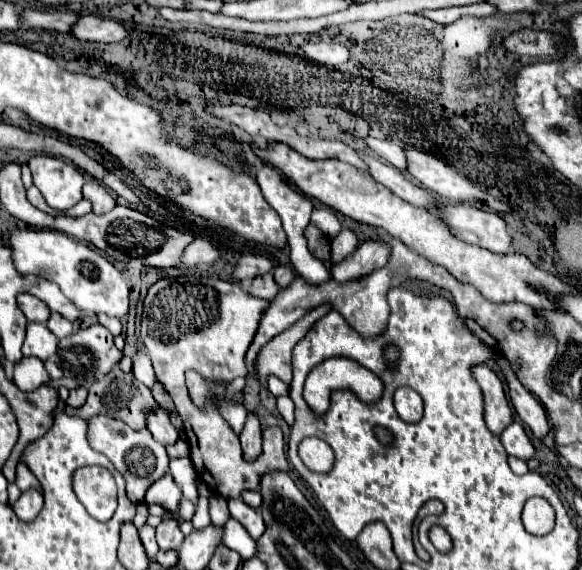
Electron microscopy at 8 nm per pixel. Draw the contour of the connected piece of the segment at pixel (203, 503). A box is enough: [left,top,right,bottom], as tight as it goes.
[191,483,211,531]

